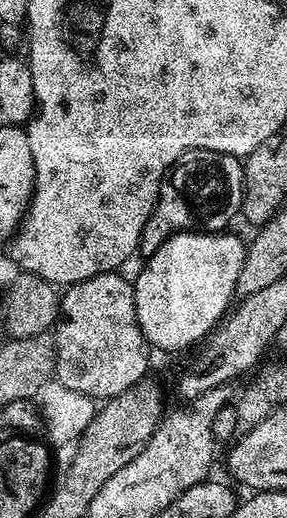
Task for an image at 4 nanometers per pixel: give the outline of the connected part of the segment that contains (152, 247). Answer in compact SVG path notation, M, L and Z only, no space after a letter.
M199 147L185 151L166 172L152 217L148 217L148 225L144 225L137 254L142 257L154 255L164 241L179 233L190 233L195 229L202 233L225 232L229 228L226 226L239 218L245 185L246 172L239 156Z

